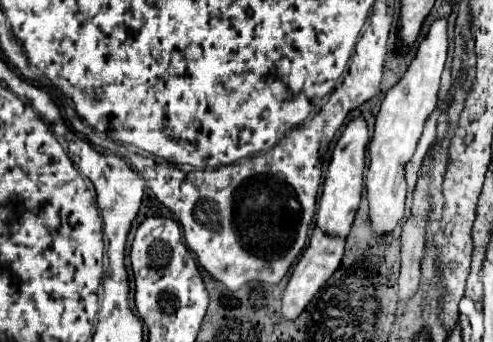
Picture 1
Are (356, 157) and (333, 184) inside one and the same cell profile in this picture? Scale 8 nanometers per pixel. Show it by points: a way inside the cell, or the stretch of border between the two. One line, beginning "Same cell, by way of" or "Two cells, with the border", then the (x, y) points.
Same cell, by way of (354, 169)

